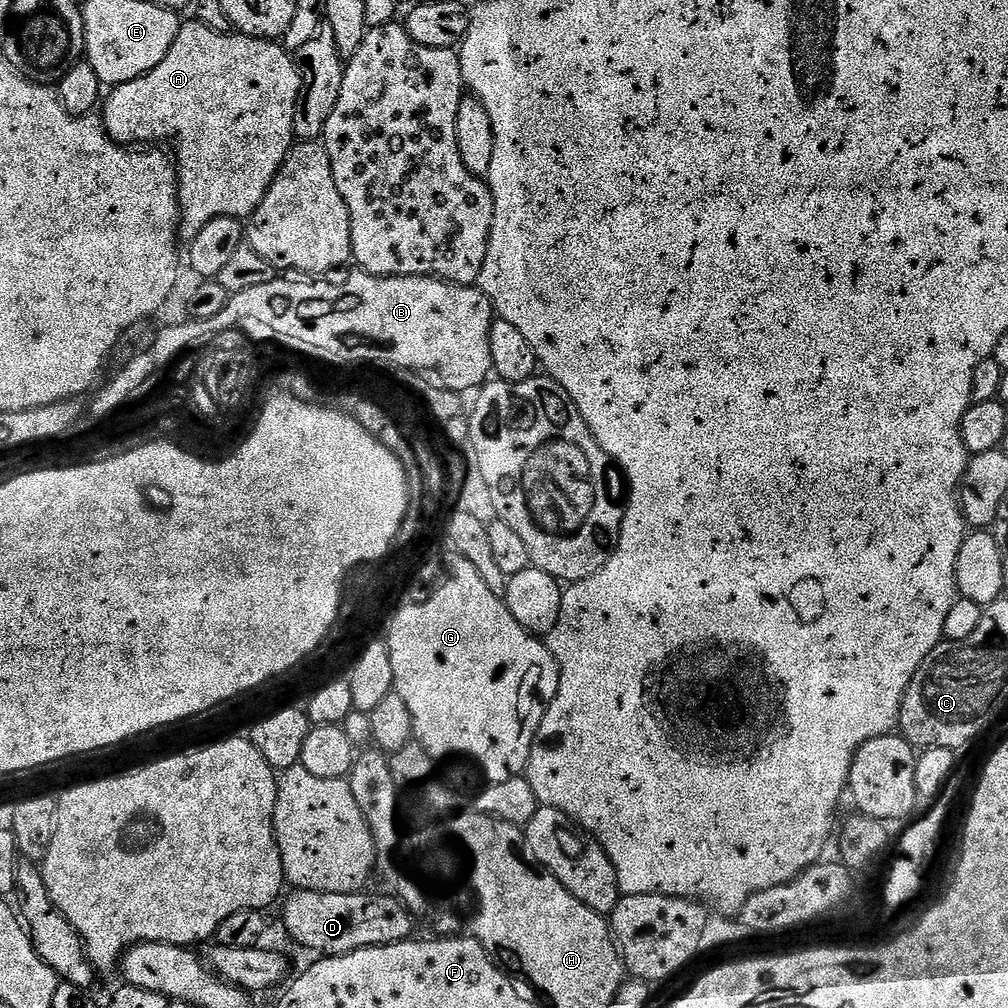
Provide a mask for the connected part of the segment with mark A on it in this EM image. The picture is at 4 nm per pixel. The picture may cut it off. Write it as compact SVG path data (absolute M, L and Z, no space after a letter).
M189 18L189 20L185 19L183 23L181 23L180 29L178 30L178 38L174 38L174 46L170 46L170 54L166 54L166 58L162 58L162 62L158 62L158 66L154 66L154 70L150 70L146 74L142 74L138 78L134 78L125 84L115 85L115 87L113 87L109 92L112 93L110 93L109 96L107 93L106 99L102 104L102 119L106 126L106 130L108 131L108 136L116 144L122 144L125 146L148 146L153 142L160 142L156 140L176 140L174 163L176 165L176 180L180 184L180 231L178 236L179 239L184 242L192 241L193 238L200 233L202 226L206 226L206 222L214 222L214 218L229 216L235 220L240 220L241 218L251 217L252 213L255 212L258 205L262 202L264 195L266 195L270 190L270 186L274 182L274 178L280 173L280 168L284 165L284 159L287 158L288 152L294 143L294 110L296 109L296 103L298 102L298 94L300 93L300 79L298 78L298 70L296 69L296 62L293 53L287 52L283 43L274 40L259 40L253 36L241 36L239 34L229 34L227 32L212 32L210 30L210 26L206 26L201 22L201 20L195 18Z

